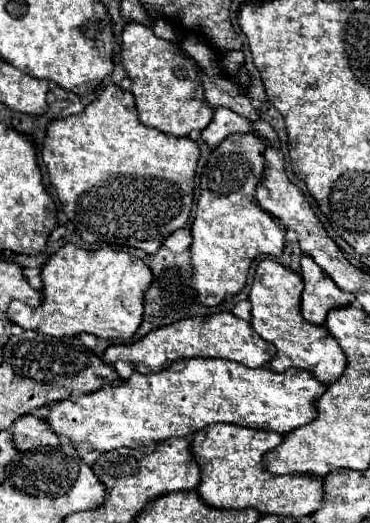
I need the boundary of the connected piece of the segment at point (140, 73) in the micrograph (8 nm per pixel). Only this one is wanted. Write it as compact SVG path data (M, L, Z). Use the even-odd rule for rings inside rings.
M127 23L121 35L121 65L133 83L131 93L143 125L169 135L187 137L191 131L203 131L211 123L213 111L203 101L203 85L197 75L197 65L193 65L191 59L185 59L175 43L155 37L153 31L141 23ZM175 67L183 67L187 77L179 79Z

